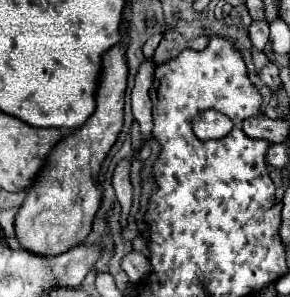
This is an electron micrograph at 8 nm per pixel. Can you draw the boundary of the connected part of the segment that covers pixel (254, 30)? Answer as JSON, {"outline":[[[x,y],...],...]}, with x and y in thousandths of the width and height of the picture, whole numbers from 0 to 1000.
{"outline":[[[876,71],[869,88],[855,94],[862,108],[862,135],[869,135],[869,155],[883,168],[910,168],[910,155],[928,138],[928,84],[917,71]]]}

